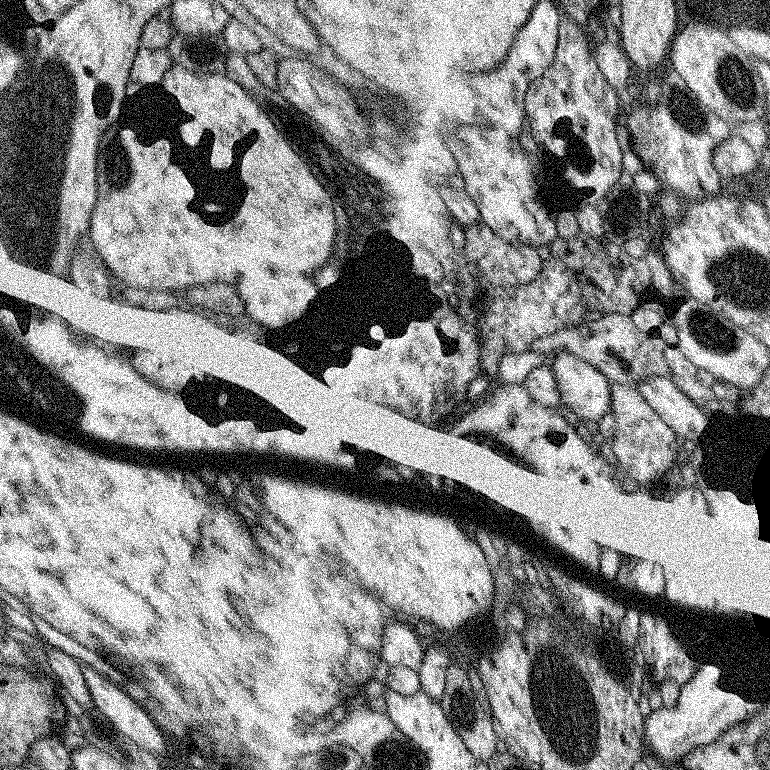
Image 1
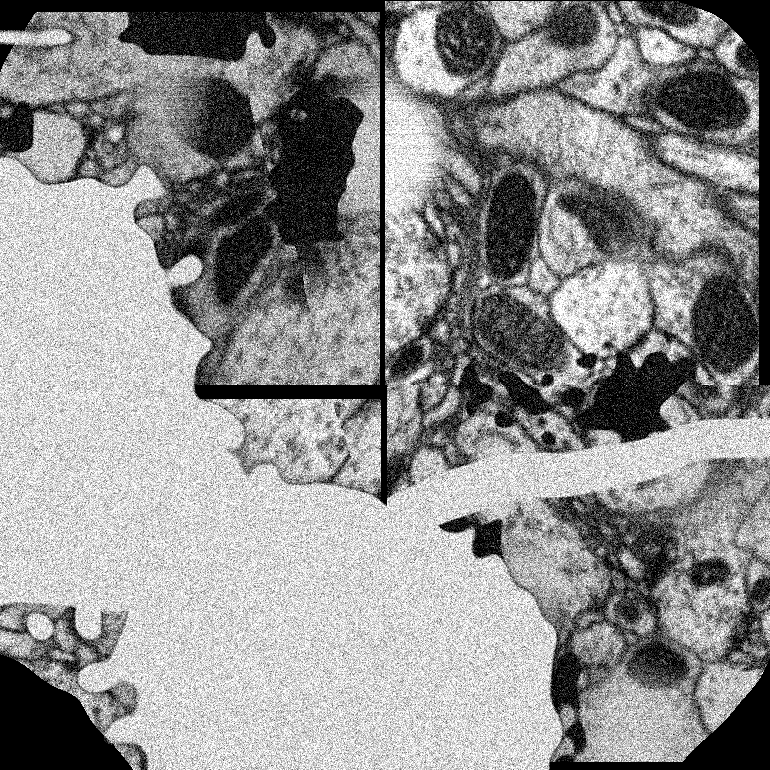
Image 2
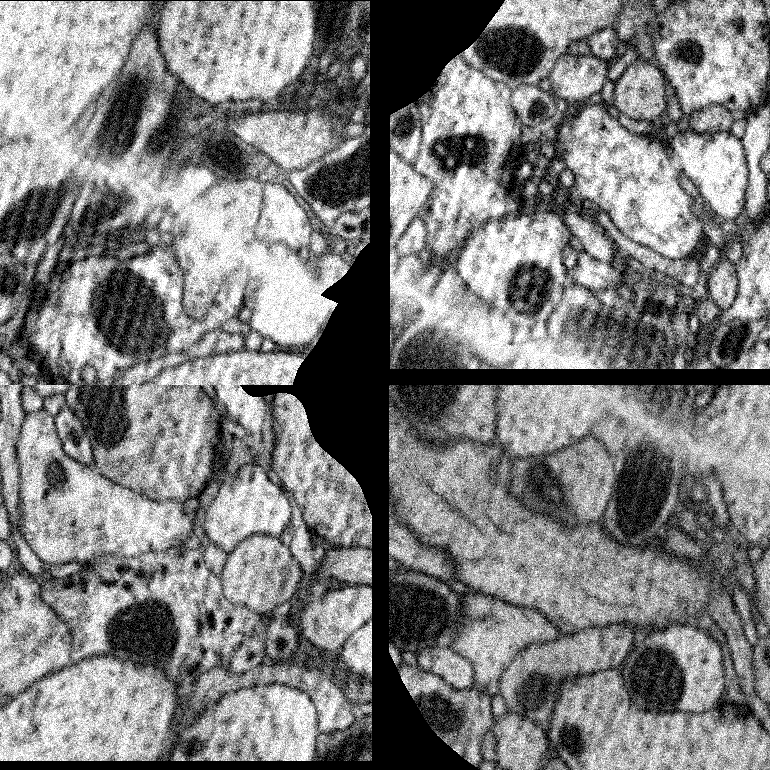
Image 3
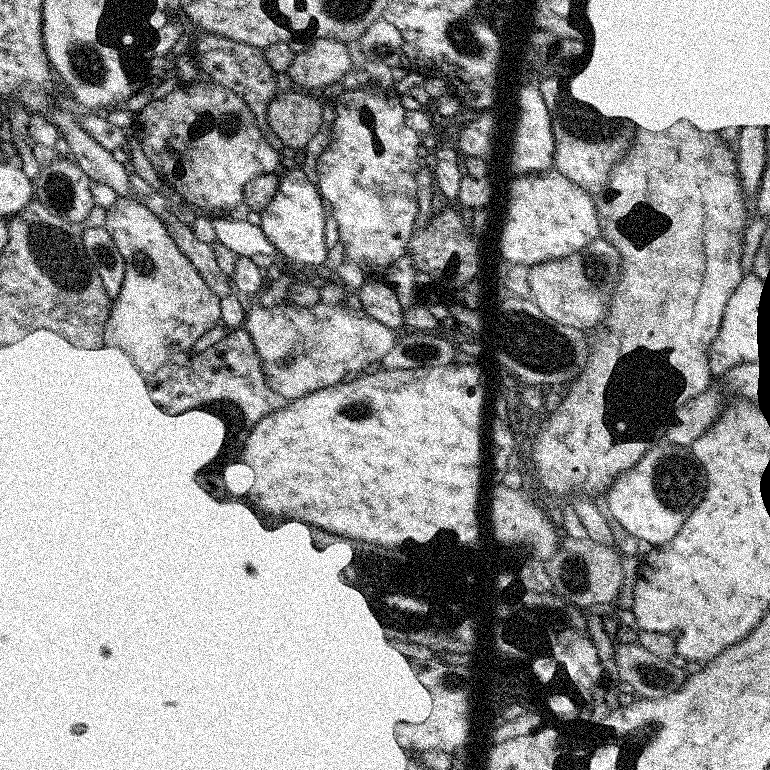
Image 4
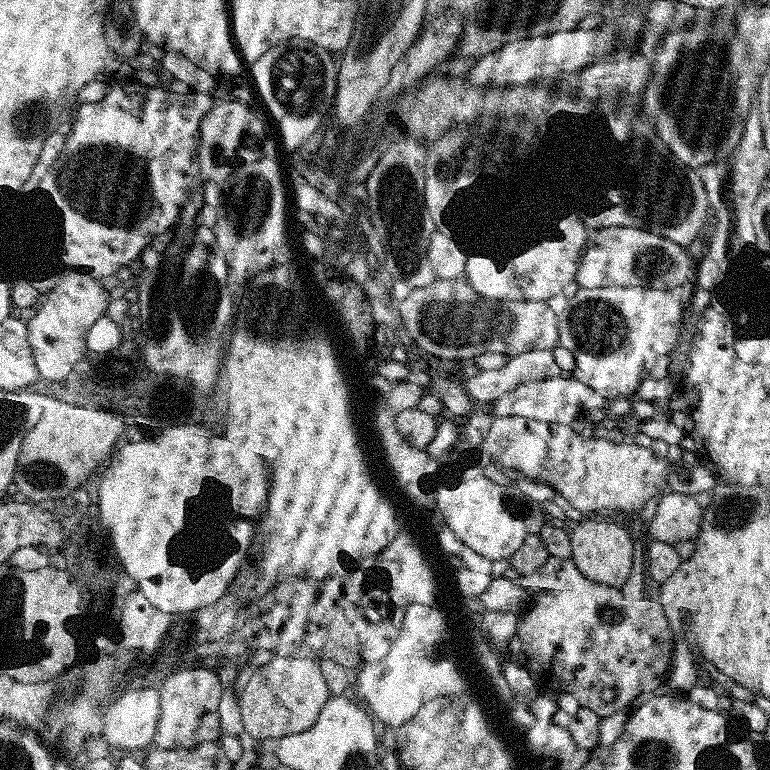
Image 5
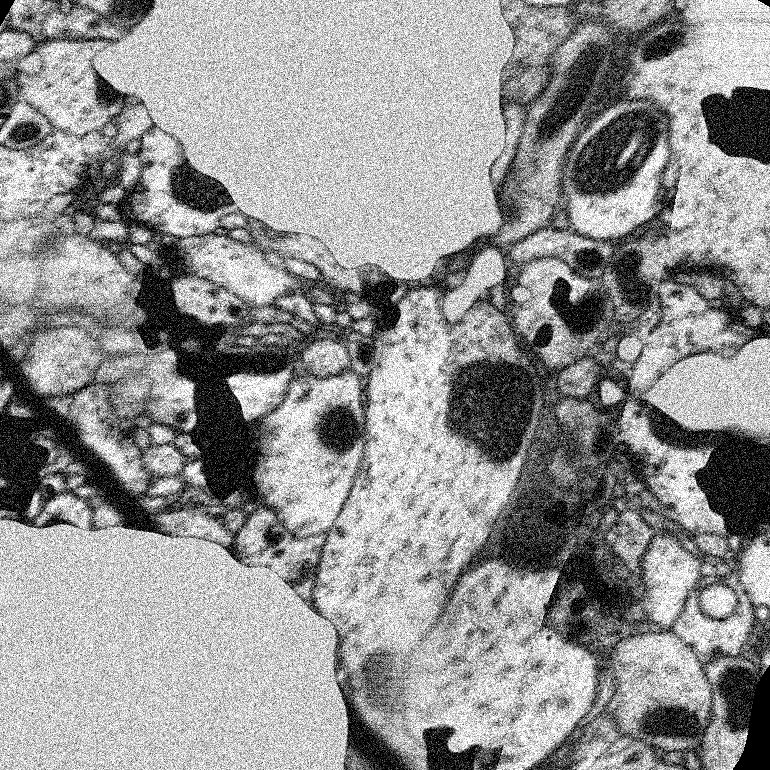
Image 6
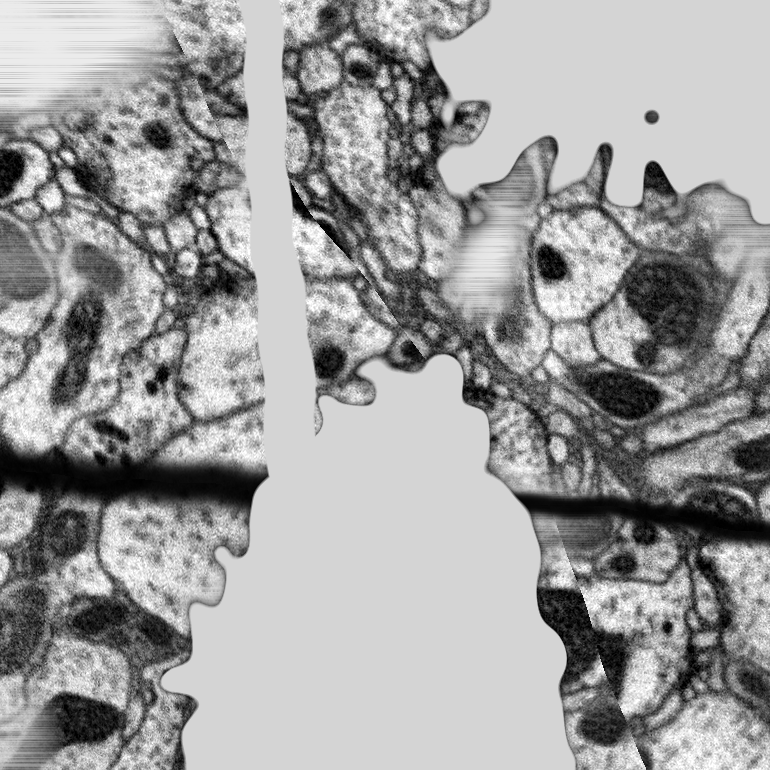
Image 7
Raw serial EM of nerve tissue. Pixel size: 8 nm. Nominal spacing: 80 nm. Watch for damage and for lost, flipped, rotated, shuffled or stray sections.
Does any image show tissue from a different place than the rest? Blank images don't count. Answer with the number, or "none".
1

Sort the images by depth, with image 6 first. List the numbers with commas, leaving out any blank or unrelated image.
6, 7, 5, 2, 3, 4

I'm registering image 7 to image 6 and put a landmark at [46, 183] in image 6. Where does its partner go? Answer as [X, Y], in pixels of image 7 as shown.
[412, 33]

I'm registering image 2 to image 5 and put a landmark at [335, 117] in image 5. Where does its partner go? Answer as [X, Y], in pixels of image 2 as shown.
[483, 92]

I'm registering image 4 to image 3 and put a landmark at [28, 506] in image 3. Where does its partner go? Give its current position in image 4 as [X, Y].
[190, 265]

